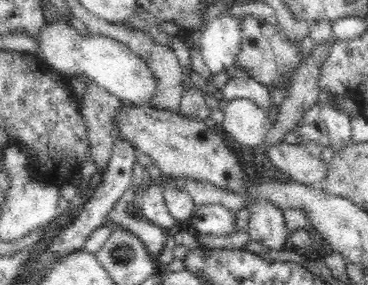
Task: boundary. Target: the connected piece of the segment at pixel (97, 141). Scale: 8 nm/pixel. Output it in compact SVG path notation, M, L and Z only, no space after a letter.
M79 76L79 79L85 81L80 111L88 128L88 153L93 156L96 168L102 171L103 175L115 139L114 118L117 117L117 109L124 103L87 76Z

